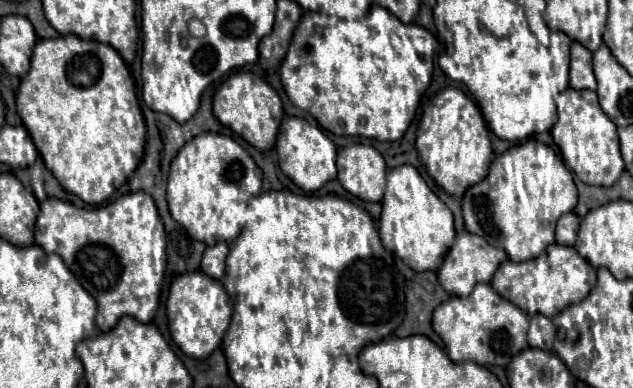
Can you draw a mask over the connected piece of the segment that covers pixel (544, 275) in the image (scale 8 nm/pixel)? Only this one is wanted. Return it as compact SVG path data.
M550 244L538 258L526 262L502 262L492 278L492 288L516 304L526 314L556 316L568 304L580 302L596 284L596 270L588 260L584 260L572 246Z

